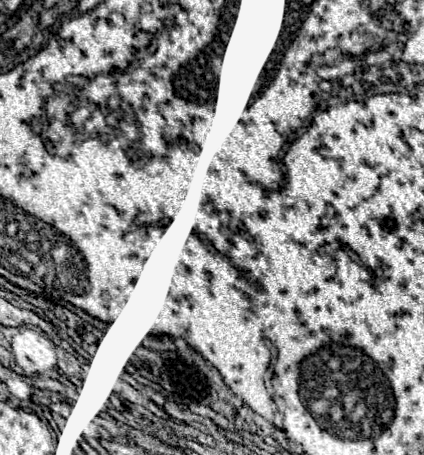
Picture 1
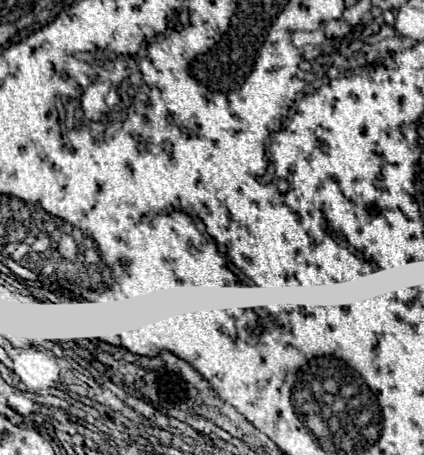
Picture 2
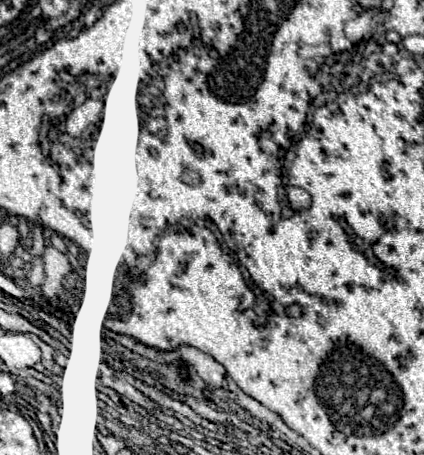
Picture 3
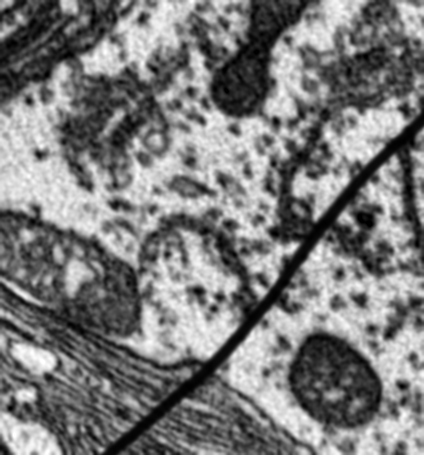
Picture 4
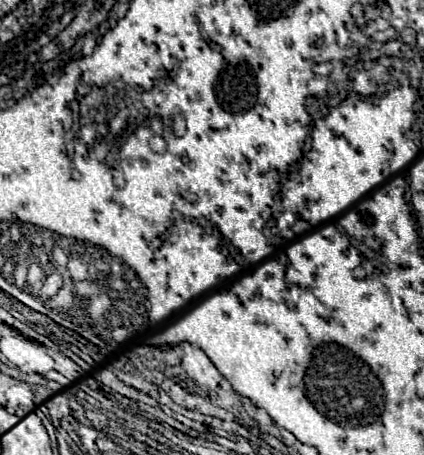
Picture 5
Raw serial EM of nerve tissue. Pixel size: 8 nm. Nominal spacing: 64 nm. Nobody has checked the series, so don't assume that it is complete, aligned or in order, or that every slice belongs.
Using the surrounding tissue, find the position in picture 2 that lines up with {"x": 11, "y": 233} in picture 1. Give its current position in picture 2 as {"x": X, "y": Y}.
{"x": 25, "y": 227}

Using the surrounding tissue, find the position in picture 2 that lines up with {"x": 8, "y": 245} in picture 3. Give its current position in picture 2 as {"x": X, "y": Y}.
{"x": 22, "y": 235}

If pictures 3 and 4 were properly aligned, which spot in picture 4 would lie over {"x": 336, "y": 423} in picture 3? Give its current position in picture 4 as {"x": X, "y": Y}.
{"x": 307, "y": 410}

